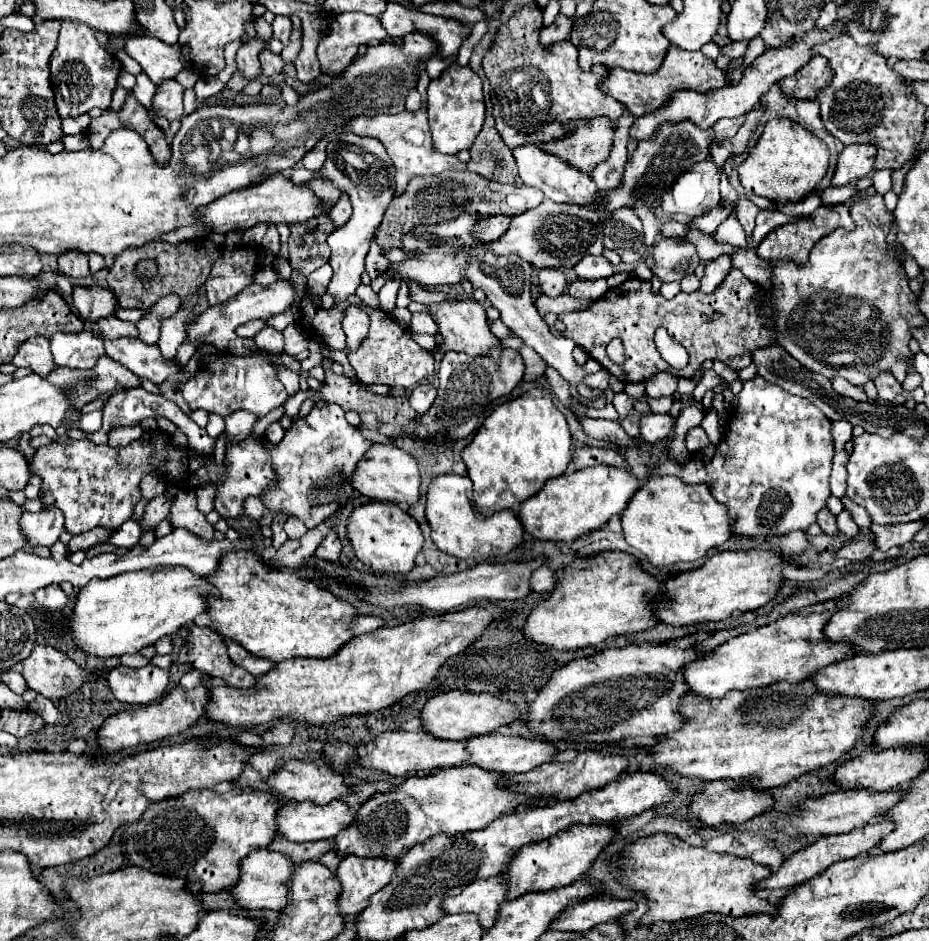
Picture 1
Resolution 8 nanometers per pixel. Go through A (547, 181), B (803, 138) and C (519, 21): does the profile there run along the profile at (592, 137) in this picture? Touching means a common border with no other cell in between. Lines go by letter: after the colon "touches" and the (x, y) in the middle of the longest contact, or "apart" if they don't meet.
A: touches (565, 160)
B: apart
C: touches (579, 122)

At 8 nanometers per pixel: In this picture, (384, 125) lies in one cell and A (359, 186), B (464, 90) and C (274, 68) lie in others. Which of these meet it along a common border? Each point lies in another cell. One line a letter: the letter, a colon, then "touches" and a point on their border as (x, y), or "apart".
A: touches (381, 144)
B: touches (432, 138)
C: apart

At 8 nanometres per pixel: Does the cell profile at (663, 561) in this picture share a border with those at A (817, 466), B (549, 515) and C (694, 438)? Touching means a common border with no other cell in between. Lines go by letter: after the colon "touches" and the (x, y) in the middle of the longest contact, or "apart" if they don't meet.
A: touches (708, 489)
B: touches (630, 500)
C: apart

